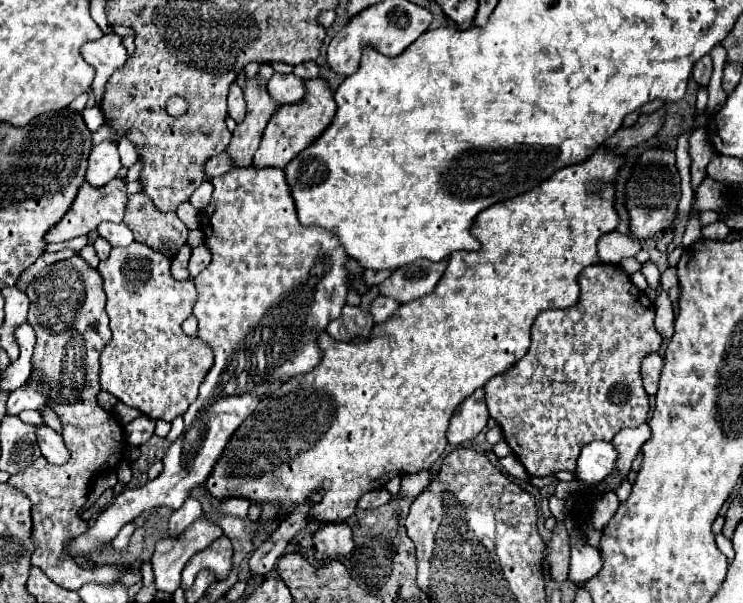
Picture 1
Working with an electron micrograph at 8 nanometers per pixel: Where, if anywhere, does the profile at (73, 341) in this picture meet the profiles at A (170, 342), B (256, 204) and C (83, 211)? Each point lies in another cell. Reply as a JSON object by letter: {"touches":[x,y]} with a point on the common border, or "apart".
{"A":{"touches":[109,327]},"B":{"touches":[72,539]},"C":"apart"}

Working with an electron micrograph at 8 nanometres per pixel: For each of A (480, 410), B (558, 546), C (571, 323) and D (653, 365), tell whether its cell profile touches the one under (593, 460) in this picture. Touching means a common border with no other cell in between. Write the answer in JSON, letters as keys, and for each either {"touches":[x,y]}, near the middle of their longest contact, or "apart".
{"A":"apart","B":"apart","C":{"touches":[587,444]},"D":"apart"}

